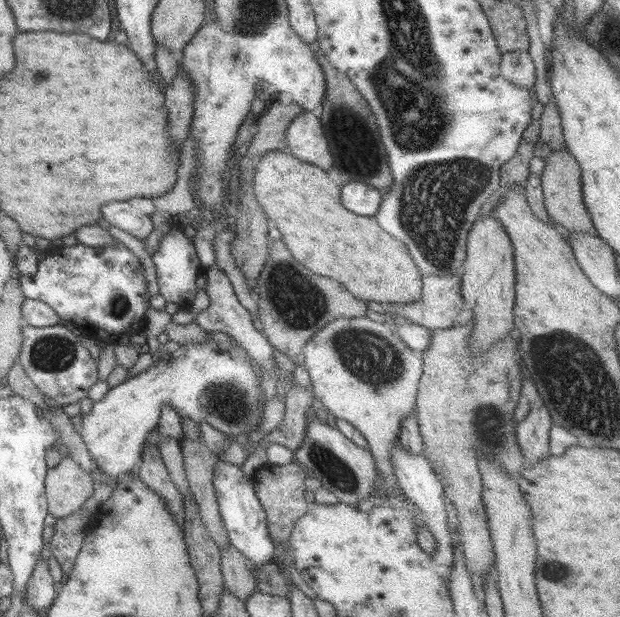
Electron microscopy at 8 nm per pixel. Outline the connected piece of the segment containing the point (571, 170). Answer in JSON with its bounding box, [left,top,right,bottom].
[540,149,597,235]

